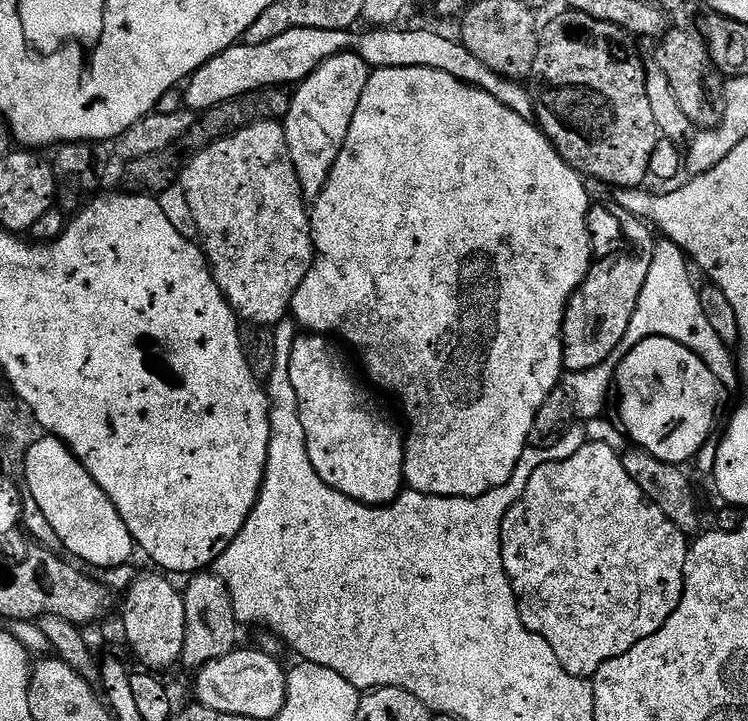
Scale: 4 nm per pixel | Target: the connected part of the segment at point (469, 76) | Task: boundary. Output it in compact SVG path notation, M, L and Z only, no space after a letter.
M376 26L371 30L364 30L368 32L352 31L352 30L314 30L313 28L295 28L294 30L286 30L286 34L278 34L278 38L270 38L270 42L262 42L261 44L246 44L243 42L237 42L232 45L231 48L227 48L225 52L220 52L214 58L210 58L199 70L192 73L187 77L186 87L184 88L184 103L193 113L203 114L210 108L215 108L218 104L224 104L228 100L233 100L239 96L244 96L247 92L257 92L260 88L274 88L277 86L291 86L299 85L301 80L305 80L314 70L318 70L318 66L322 62L326 62L330 58L334 58L339 52L356 52L365 62L368 63L369 69L375 70L377 68L429 68L430 70L442 70L446 74L450 74L454 78L458 78L462 82L467 84L473 84L476 88L481 88L486 94L490 94L494 98L498 98L498 102L502 102L502 106L506 106L510 110L514 110L514 114L518 114L524 120L532 120L534 113L532 111L532 93L523 83L515 80L508 80L502 74L498 74L494 70L490 70L490 66L485 66L483 62L478 62L478 58L474 58L474 54L470 54L470 50L466 50L466 46L461 44L459 39L452 38L447 40L440 32L431 32L428 28L404 28L400 29L400 26Z

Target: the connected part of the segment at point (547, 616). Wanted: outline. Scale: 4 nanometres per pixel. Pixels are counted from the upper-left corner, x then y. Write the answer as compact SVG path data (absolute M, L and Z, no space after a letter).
M587 442L573 457L566 458L565 461L550 461L549 464L539 466L538 470L531 475L525 493L512 504L504 516L500 527L500 541L504 569L512 583L518 614L526 630L546 638L554 654L558 654L558 662L562 662L564 669L575 676L585 678L595 676L596 671L603 664L610 662L610 658L618 658L626 654L626 650L630 650L638 642L650 638L667 622L670 614L674 614L684 593L684 567L690 547L689 537L681 532L678 526L674 526L674 522L670 522L670 518L666 518L666 514L662 514L658 506L648 501L644 491L638 486L638 482L634 482L634 478L626 474L626 466L621 453L619 451L616 453L608 444Z

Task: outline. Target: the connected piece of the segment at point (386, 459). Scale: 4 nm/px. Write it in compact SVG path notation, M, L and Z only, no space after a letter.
M300 334L296 341L290 344L292 353L290 354L290 382L294 382L294 394L298 394L298 410L302 418L302 430L306 430L306 450L310 454L310 462L314 466L314 470L318 470L318 474L324 481L336 488L342 494L346 494L350 498L354 498L363 504L374 504L383 506L392 503L392 501L400 497L401 492L405 491L404 483L404 442L405 437L391 424L390 421L384 420L384 416L380 412L375 412L368 405L368 392L362 385L356 381L354 373L348 369L348 364L344 361L344 356L340 353L341 345L335 339L329 338L324 334Z

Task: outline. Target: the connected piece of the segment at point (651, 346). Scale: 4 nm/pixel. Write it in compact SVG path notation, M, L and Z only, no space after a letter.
M651 336L638 342L616 367L614 400L620 403L620 424L635 447L645 448L662 462L684 466L703 450L716 424L720 392L710 366L670 338Z

